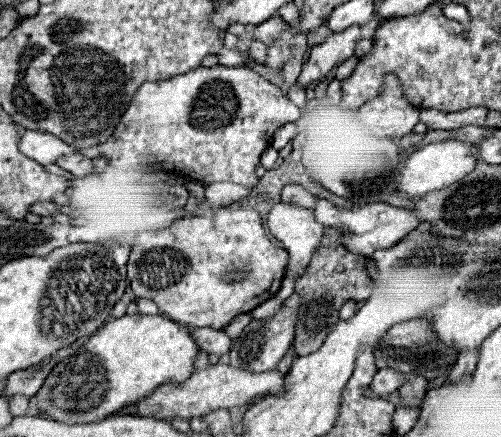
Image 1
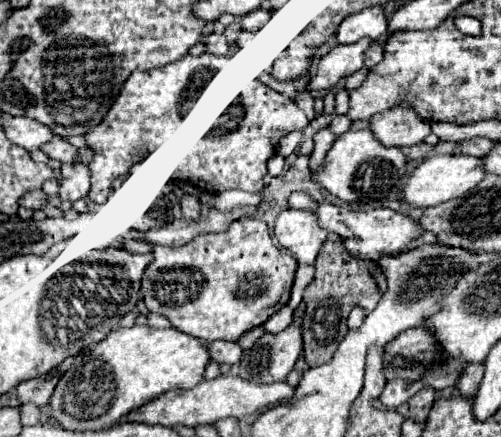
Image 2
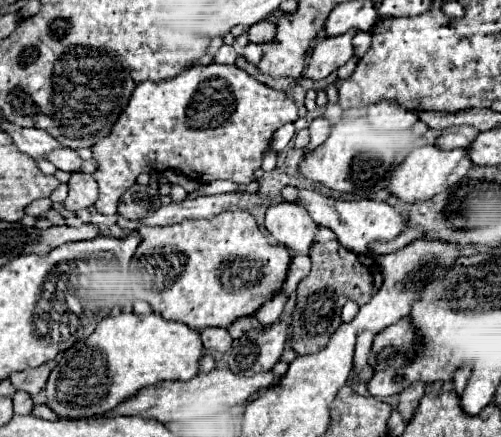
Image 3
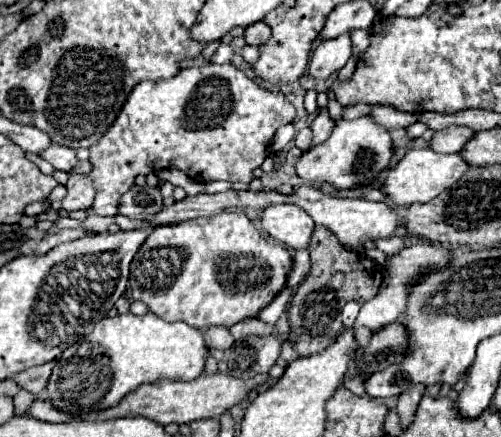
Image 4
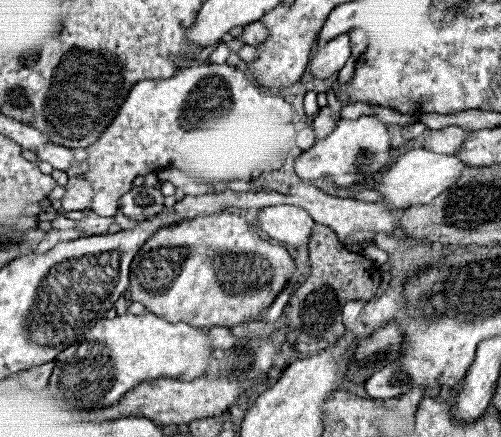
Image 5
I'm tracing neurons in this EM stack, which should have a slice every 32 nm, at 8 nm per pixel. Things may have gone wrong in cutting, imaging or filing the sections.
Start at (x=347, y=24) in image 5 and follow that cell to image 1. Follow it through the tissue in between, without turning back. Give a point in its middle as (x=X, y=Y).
(x=359, y=11)

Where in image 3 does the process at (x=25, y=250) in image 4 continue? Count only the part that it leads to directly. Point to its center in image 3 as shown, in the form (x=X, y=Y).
(x=4, y=241)

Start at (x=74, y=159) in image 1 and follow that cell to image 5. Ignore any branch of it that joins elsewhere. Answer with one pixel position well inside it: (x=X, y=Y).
(x=61, y=159)

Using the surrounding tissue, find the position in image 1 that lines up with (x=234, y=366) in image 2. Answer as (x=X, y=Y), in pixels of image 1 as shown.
(x=224, y=356)

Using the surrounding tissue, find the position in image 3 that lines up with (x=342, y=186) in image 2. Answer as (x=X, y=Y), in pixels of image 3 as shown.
(x=336, y=179)

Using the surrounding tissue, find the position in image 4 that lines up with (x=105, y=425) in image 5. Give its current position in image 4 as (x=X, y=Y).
(x=105, y=425)

